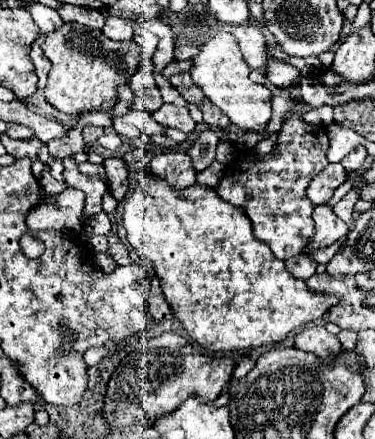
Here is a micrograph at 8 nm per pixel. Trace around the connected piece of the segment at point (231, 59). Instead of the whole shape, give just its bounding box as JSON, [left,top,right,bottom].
[190,32,270,138]

